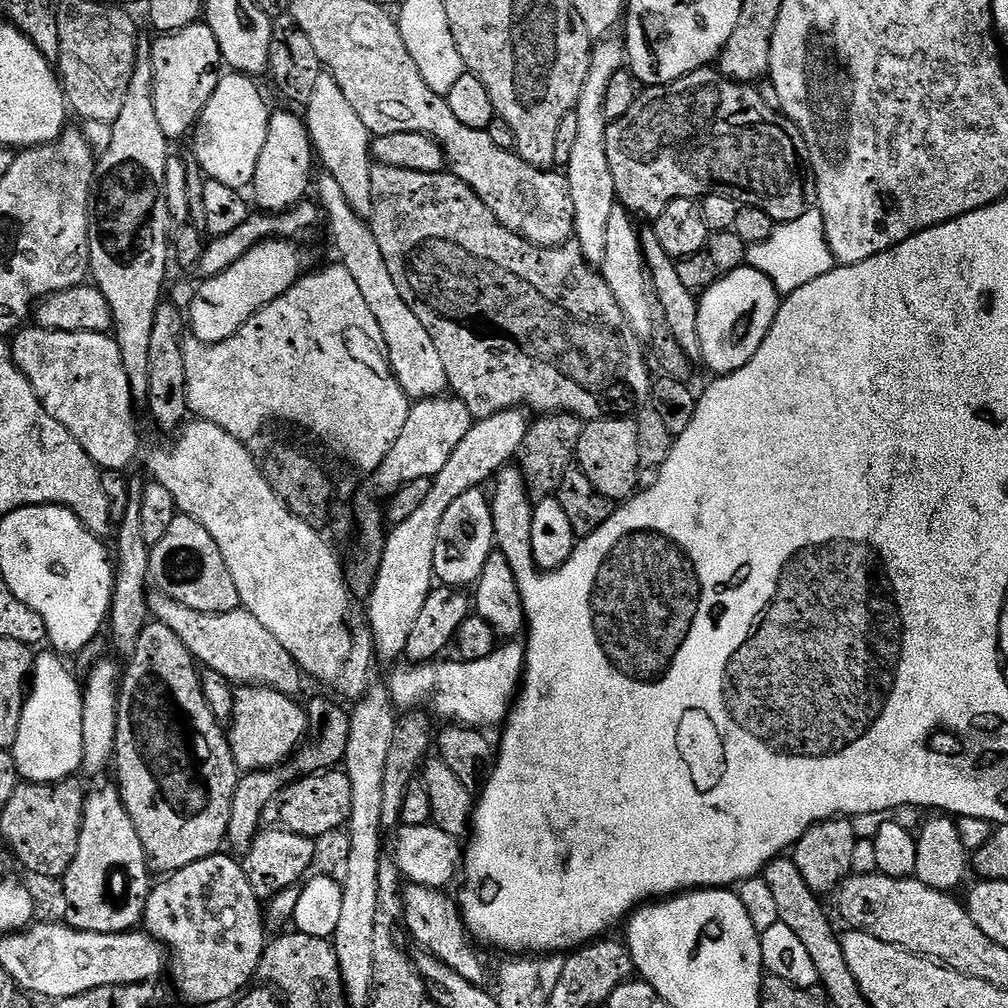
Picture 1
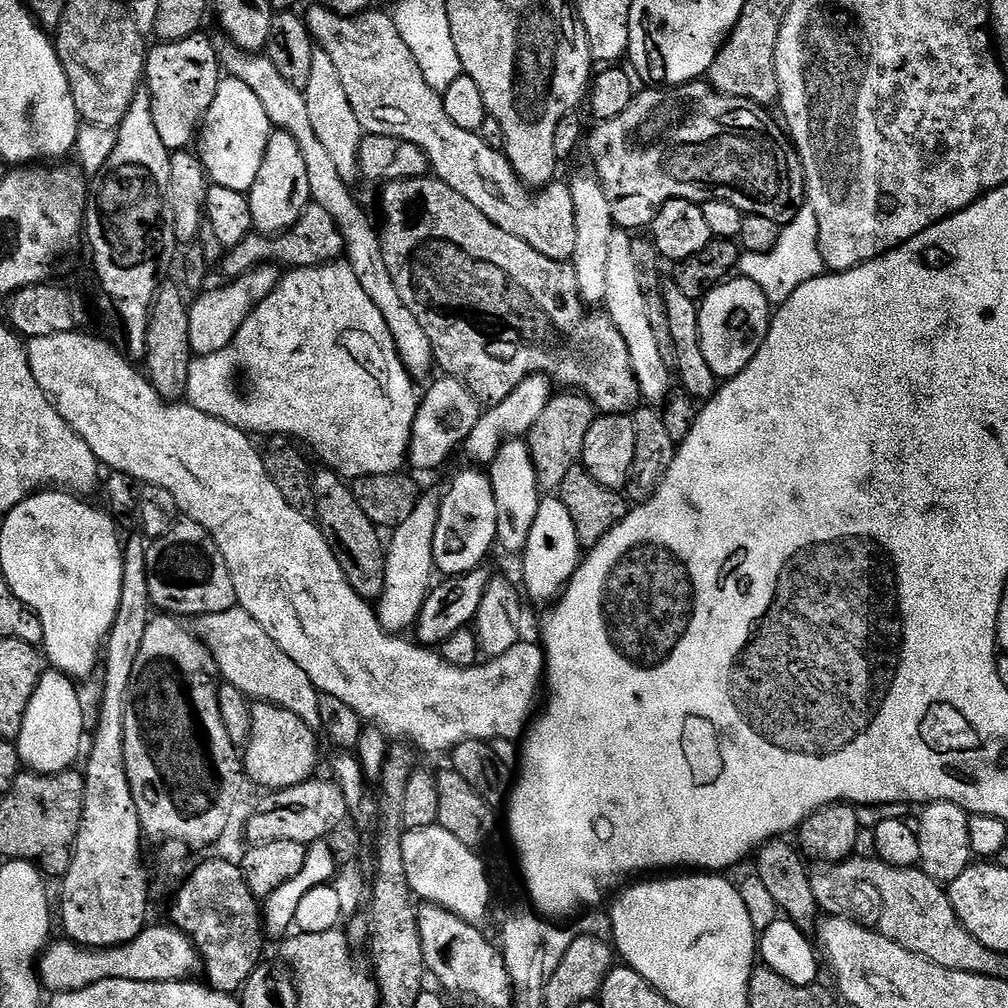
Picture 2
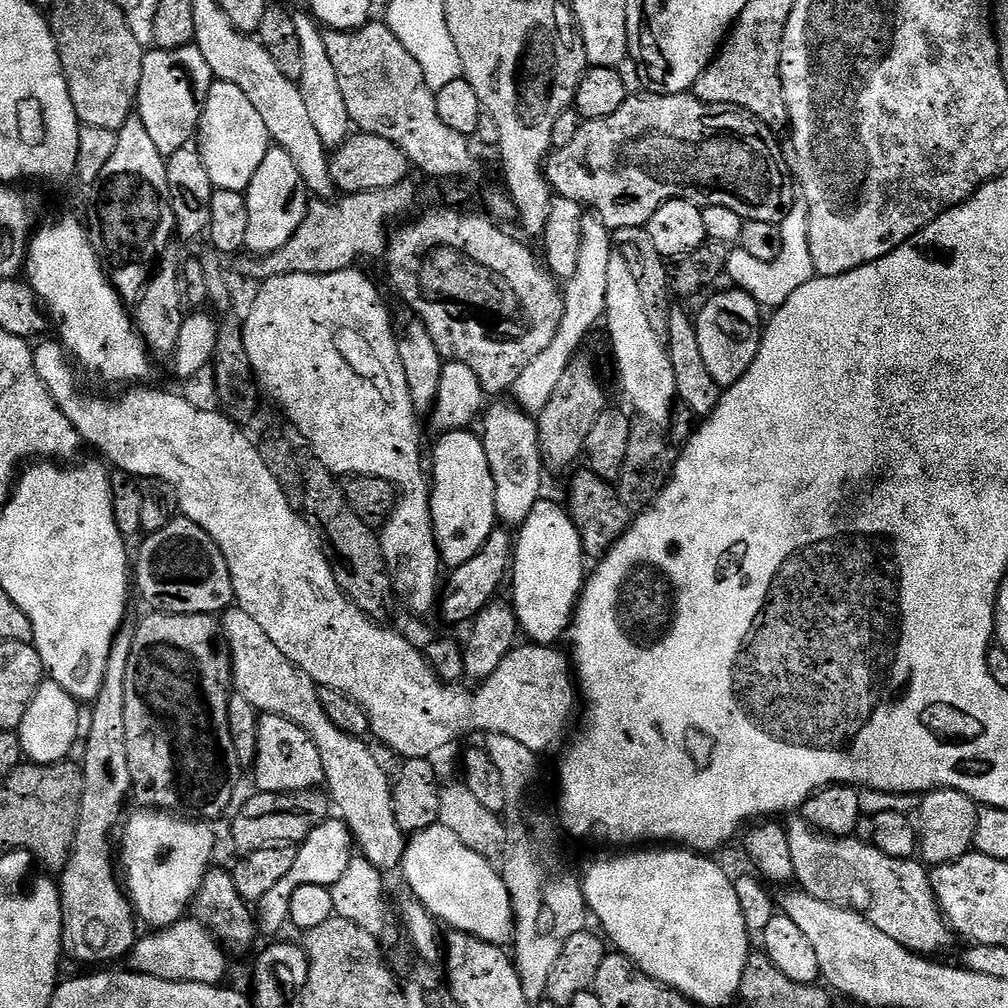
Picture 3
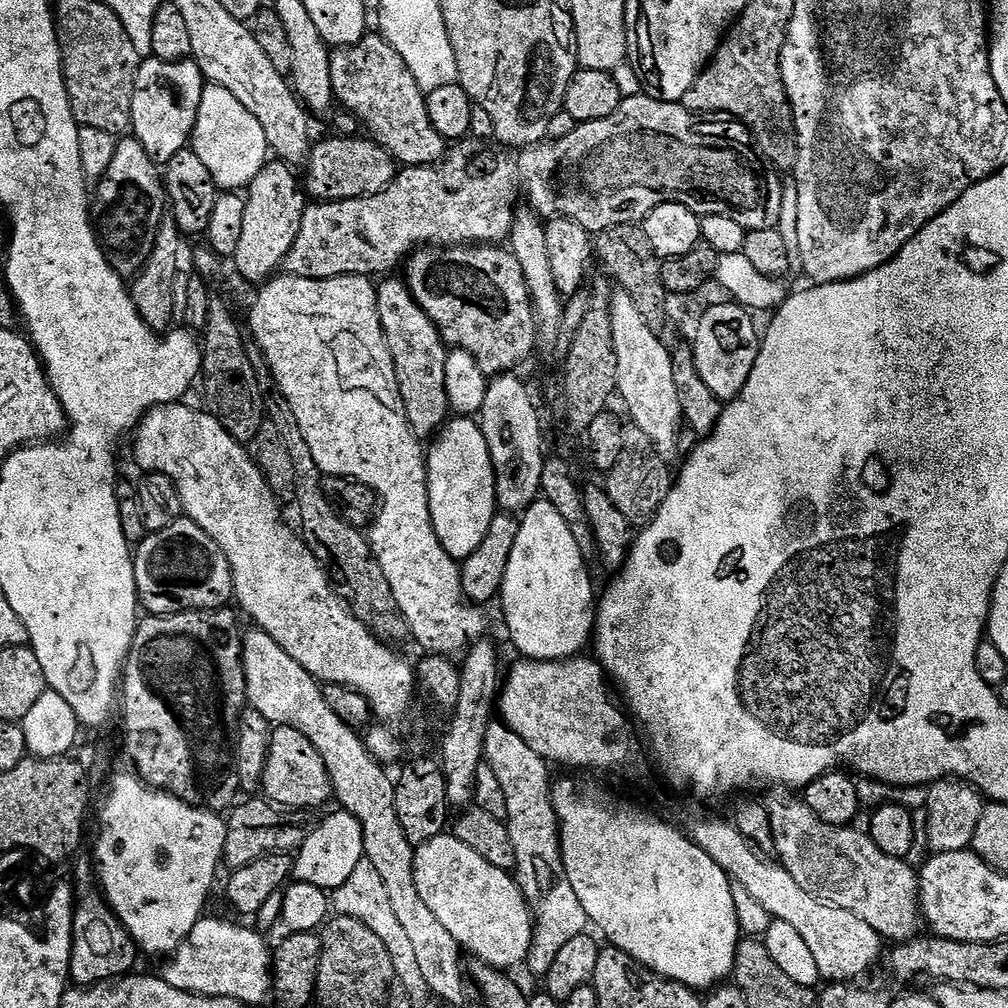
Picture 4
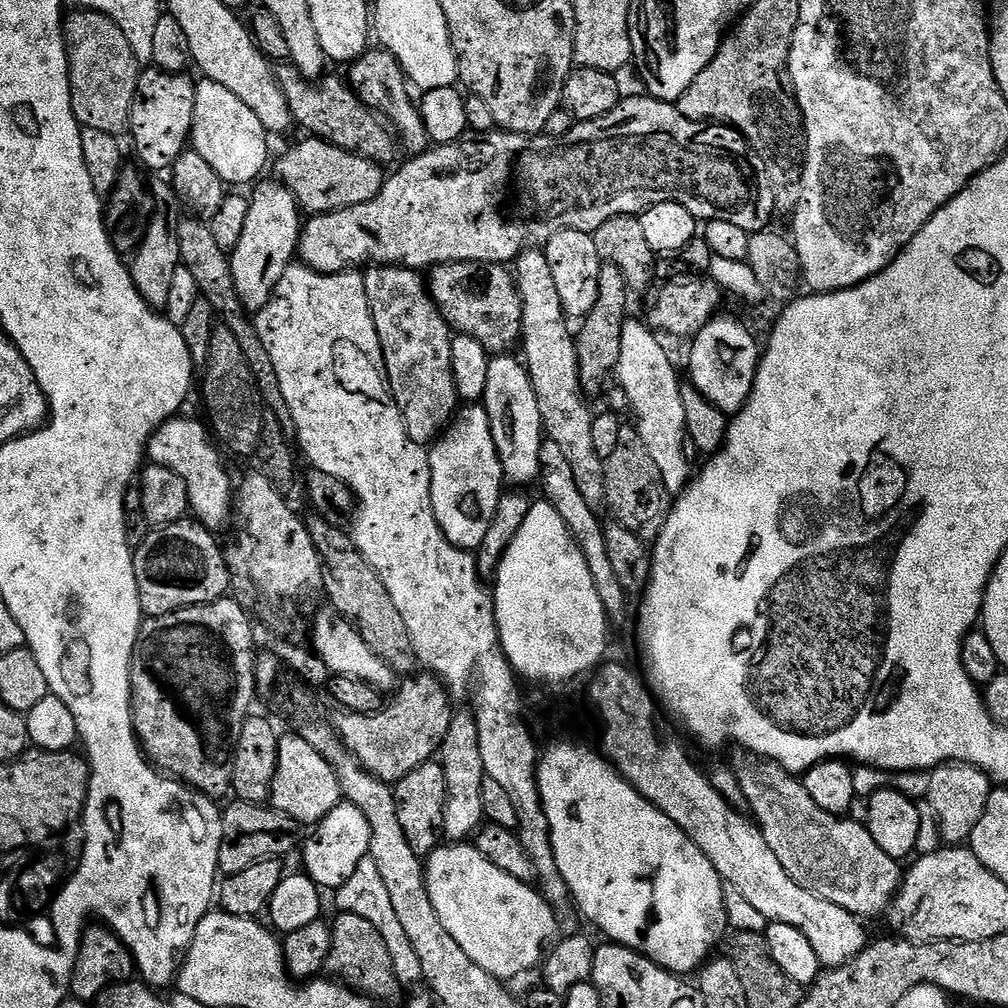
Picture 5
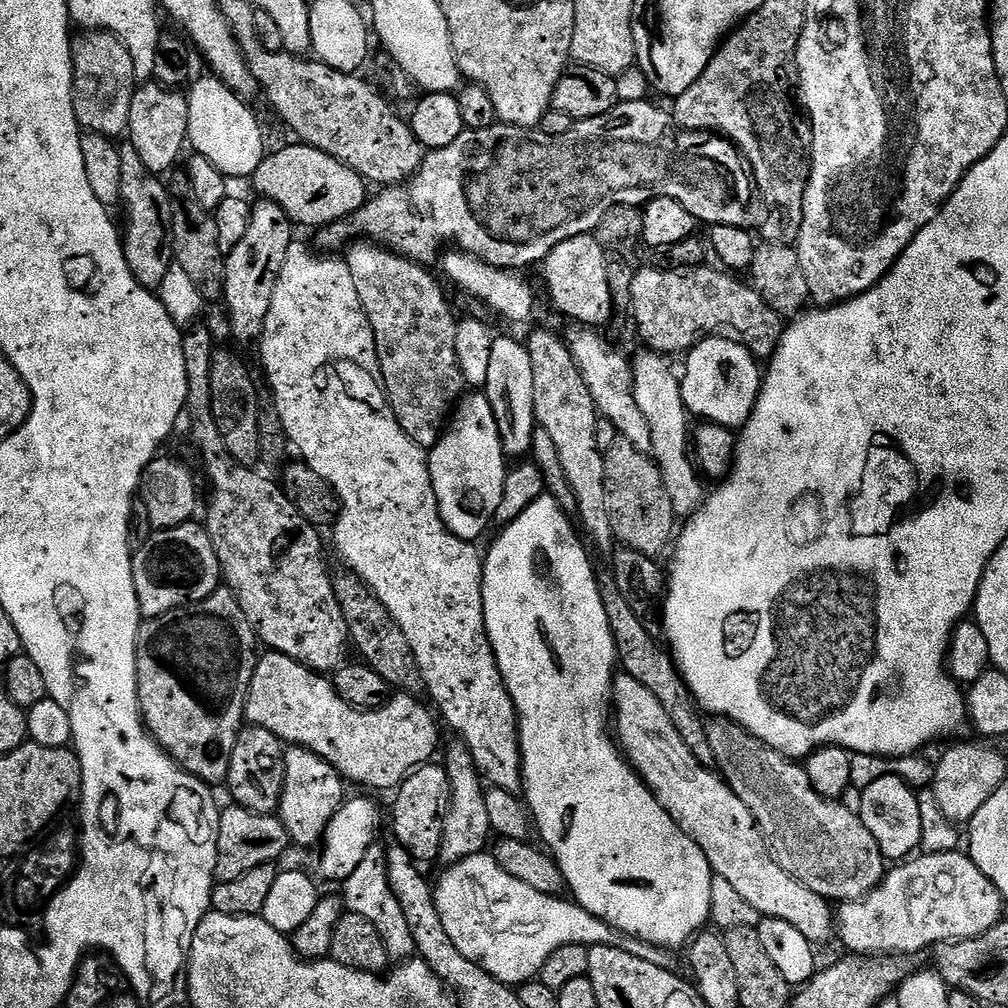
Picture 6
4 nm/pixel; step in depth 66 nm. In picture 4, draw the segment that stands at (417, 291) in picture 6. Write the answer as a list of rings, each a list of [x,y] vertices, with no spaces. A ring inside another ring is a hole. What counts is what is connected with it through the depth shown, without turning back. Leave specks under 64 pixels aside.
[[[396,278],[381,279],[376,289],[378,318],[382,322],[384,337],[396,367],[404,417],[408,419],[414,435],[432,438],[444,427],[450,416],[446,394],[446,358],[450,348],[426,310],[418,306],[407,283],[403,279],[392,279]]]

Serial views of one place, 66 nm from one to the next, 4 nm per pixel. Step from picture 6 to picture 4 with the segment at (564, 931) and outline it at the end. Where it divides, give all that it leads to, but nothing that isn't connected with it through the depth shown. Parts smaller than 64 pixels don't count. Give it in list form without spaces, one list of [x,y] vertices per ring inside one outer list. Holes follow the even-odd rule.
[[[456,835],[435,836],[416,848],[414,882],[418,882],[418,894],[422,894],[426,906],[430,906],[438,922],[442,922],[442,926],[454,934],[465,953],[473,952],[479,963],[489,964],[491,968],[513,970],[527,961],[534,921],[532,909],[524,901],[522,890],[508,872],[490,866],[482,854],[470,850],[470,846],[466,846],[466,842],[459,840]]]

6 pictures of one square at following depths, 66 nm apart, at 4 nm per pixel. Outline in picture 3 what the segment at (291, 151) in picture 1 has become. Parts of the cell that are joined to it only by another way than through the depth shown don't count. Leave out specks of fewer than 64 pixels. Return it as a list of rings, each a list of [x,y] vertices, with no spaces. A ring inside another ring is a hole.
[[[269,147],[266,158],[262,158],[262,166],[258,166],[254,178],[250,178],[250,186],[246,189],[250,230],[246,230],[245,249],[259,257],[282,250],[282,246],[286,246],[286,242],[294,238],[298,226],[302,226],[309,203],[309,190],[302,182],[302,174],[298,174],[298,166],[294,166],[290,154],[282,148]]]

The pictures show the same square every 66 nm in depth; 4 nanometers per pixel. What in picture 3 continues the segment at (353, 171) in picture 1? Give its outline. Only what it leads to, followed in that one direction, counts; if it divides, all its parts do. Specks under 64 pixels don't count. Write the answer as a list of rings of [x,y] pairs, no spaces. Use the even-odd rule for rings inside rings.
[[[297,11],[294,15],[294,30],[298,30],[298,44],[302,46],[302,78],[298,82],[302,102],[306,106],[306,111],[310,113],[322,142],[329,150],[335,150],[348,139],[354,125],[346,110],[342,90],[338,86],[338,73],[334,70],[334,62],[330,62],[330,54],[326,54],[326,42],[321,25],[315,16],[304,12]]]

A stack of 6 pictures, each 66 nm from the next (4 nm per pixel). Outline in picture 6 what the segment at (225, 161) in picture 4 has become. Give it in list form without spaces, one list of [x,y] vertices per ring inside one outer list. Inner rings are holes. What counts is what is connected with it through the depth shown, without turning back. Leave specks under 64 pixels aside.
[[[197,75],[186,92],[188,98],[187,143],[195,155],[214,162],[217,170],[226,178],[244,176],[250,178],[264,161],[264,132],[256,116],[245,101],[228,88],[217,76]]]

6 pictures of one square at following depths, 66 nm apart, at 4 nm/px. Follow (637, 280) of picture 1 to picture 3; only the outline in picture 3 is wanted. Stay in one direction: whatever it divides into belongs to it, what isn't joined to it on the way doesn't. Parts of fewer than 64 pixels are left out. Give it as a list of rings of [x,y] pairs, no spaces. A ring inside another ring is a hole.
[[[614,254],[610,258],[610,267],[606,273],[606,306],[604,307],[608,336],[612,339],[612,352],[616,355],[616,368],[620,371],[620,384],[628,395],[630,403],[636,407],[635,415],[651,424],[664,426],[669,423],[674,405],[677,403],[674,386],[674,366],[670,366],[670,358],[665,341],[654,334],[650,321],[646,318],[646,310],[642,306],[642,293],[634,282],[634,274],[630,274],[630,266],[626,258]]]

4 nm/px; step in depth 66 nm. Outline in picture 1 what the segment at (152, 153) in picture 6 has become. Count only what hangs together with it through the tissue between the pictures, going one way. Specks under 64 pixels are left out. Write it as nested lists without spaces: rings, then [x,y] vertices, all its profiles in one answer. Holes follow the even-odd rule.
[[[203,22],[191,24],[177,32],[157,35],[152,40],[152,65],[154,66],[154,110],[158,110],[158,123],[162,126],[162,134],[166,134],[169,141],[176,142],[179,136],[187,137],[195,129],[202,110],[206,110],[206,102],[210,102],[218,86],[222,75],[218,38],[214,38],[214,30],[210,30],[210,26]]]

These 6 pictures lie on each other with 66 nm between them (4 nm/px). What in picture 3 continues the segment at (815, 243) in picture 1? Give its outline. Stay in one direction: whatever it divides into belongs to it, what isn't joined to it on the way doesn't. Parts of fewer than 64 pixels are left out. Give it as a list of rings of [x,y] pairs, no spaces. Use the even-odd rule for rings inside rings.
[[[798,198],[792,203],[790,214],[780,225],[782,230],[782,254],[774,258],[774,262],[762,262],[759,258],[753,258],[739,250],[728,253],[728,267],[726,269],[727,279],[732,279],[737,289],[760,305],[764,310],[775,310],[780,308],[798,290],[798,286],[806,286],[816,276],[814,270],[814,258],[810,258],[810,226],[808,225],[808,204],[803,198]]]

